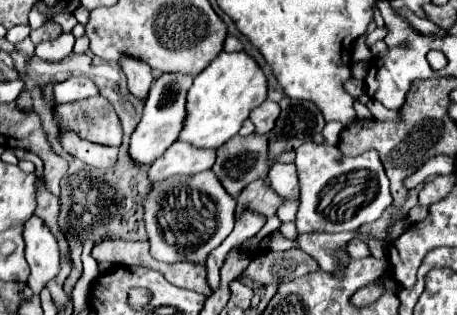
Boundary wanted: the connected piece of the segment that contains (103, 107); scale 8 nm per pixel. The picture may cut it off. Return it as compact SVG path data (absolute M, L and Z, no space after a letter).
M89 97L83 101L59 105L63 125L77 131L83 139L101 145L121 145L121 123L113 105L105 97Z

